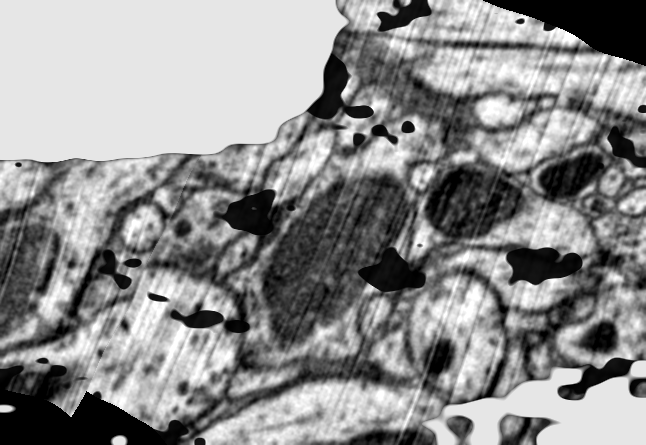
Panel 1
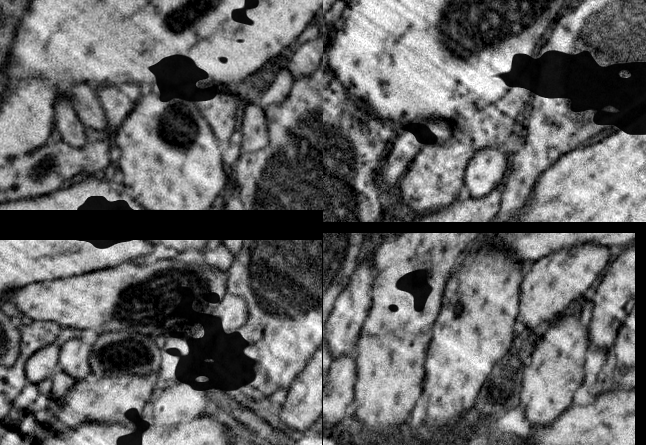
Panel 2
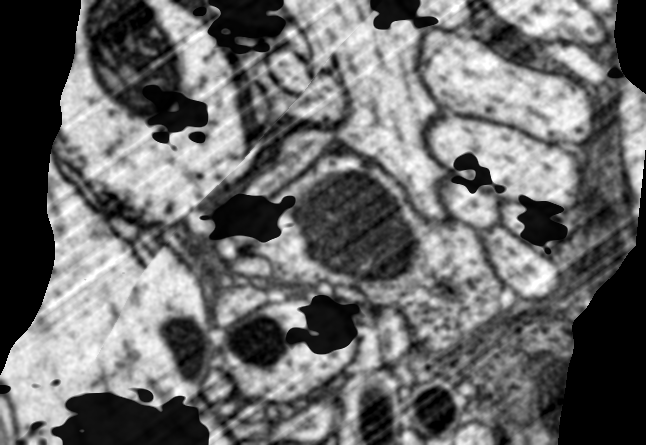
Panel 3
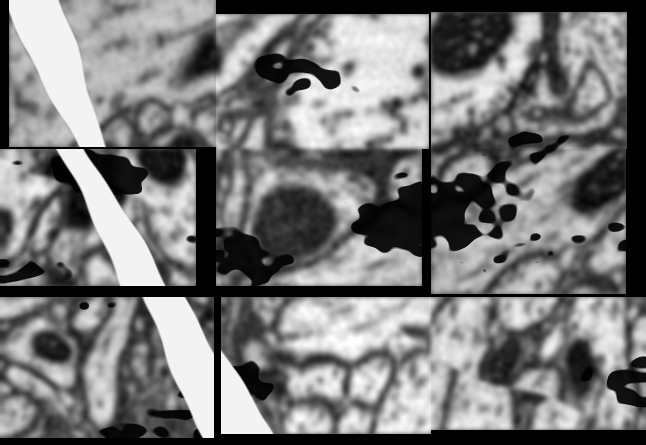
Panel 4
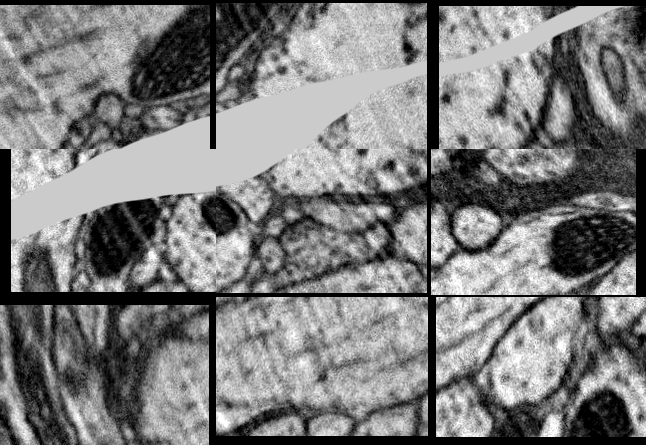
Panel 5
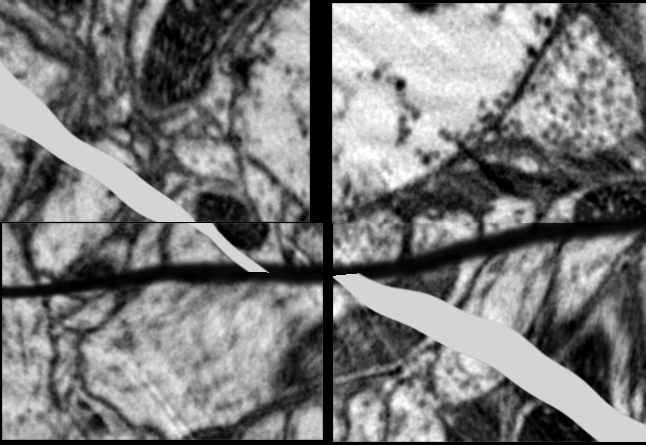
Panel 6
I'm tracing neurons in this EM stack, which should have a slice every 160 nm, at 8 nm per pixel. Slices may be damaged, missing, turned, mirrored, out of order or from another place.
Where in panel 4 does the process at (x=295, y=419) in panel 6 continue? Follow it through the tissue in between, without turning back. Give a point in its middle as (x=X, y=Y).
(x=366, y=382)

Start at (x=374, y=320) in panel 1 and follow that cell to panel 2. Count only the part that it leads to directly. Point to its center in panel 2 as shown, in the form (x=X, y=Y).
(x=253, y=128)

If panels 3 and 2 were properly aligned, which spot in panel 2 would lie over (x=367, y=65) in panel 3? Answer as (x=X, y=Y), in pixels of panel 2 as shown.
(x=459, y=252)

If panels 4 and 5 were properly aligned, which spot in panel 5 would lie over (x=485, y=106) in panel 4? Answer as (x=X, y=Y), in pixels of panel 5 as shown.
(x=504, y=144)

